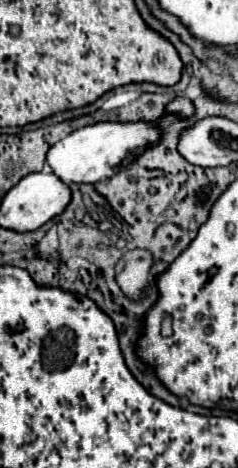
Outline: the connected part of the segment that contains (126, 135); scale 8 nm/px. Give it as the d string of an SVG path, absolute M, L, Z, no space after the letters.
M97 122L85 128L79 128L53 144L47 152L47 164L53 174L65 184L73 182L99 182L113 176L119 166L125 166L129 160L139 156L147 146L155 146L159 140L159 130L153 124L145 122Z

